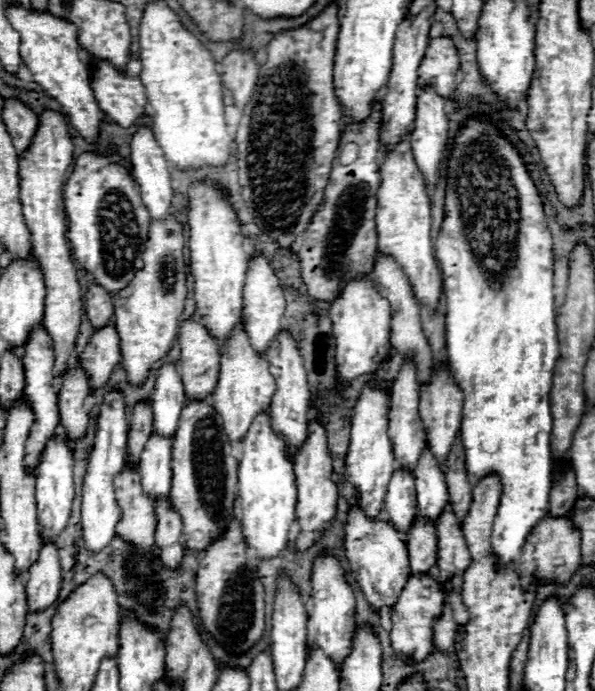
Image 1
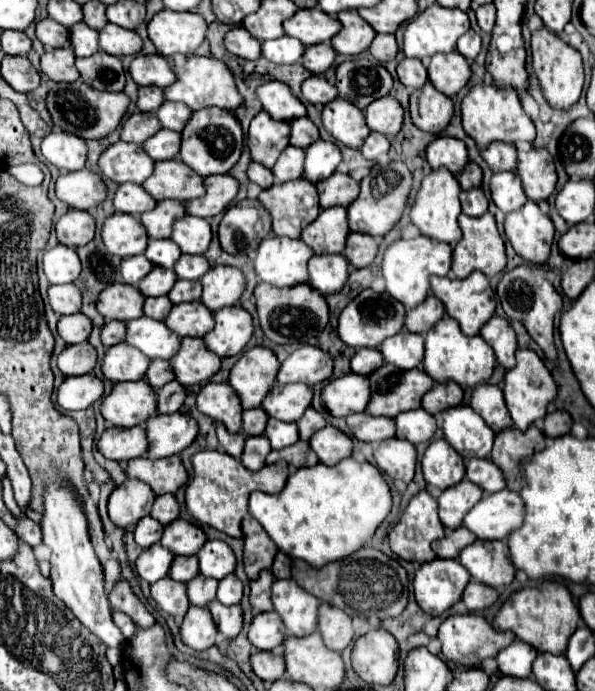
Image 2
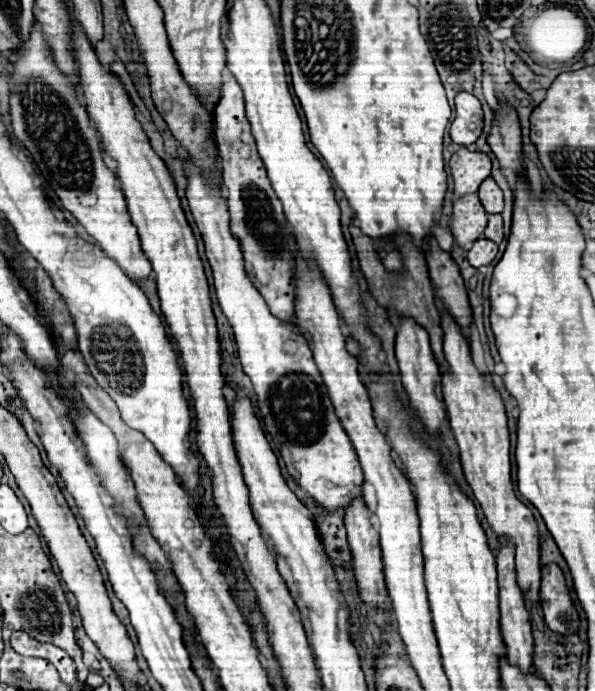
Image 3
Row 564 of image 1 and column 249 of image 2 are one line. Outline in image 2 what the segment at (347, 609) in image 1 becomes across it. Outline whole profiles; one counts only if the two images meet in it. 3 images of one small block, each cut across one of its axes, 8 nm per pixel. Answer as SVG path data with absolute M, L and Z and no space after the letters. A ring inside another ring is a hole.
M236 304L214 312L214 318L214 330L204 336L204 344L208 346L208 350L218 354L220 358L240 354L254 334L252 316Z

